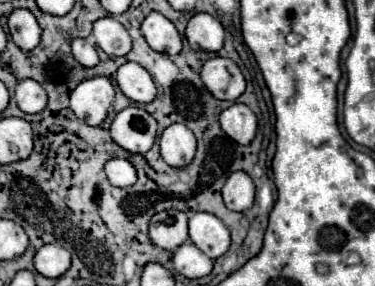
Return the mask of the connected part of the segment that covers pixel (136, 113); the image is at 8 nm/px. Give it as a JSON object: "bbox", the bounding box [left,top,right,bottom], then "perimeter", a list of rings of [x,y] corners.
{"bbox":[110,107,156,153],"perimeter":[[[126,107],[116,113],[110,135],[130,153],[146,153],[156,137],[156,119],[142,107]]]}

